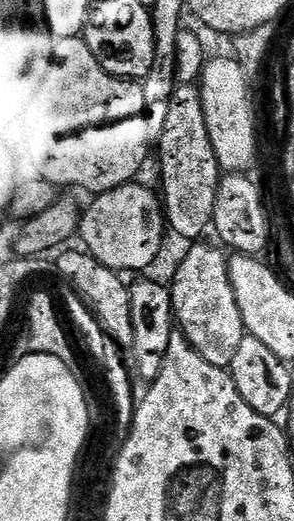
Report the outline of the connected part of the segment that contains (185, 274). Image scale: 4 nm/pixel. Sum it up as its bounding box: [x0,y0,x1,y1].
[170,243,247,368]

